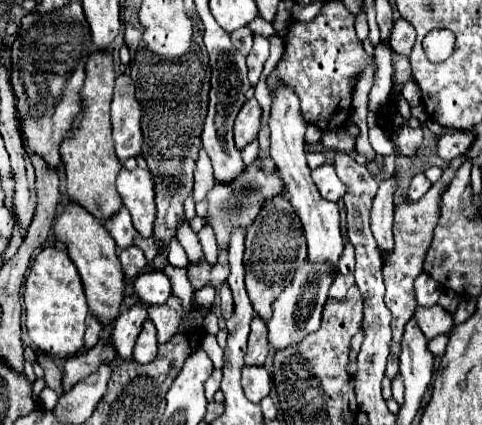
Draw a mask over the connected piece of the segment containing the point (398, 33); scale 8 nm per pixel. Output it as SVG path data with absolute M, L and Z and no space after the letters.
M398 16L394 20L394 28L390 34L390 46L394 52L402 52L402 54L410 54L412 44L416 38L416 30L414 26L410 26L410 22L402 16Z

